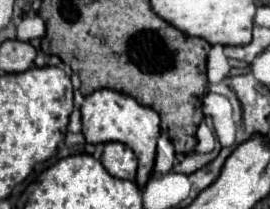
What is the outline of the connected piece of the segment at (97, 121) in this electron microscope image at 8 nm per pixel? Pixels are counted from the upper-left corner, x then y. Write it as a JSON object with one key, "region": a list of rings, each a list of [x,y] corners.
{"region":[[[97,89],[85,97],[85,101],[81,105],[81,121],[83,121],[83,135],[89,143],[97,145],[97,143],[119,141],[119,143],[127,145],[129,149],[133,149],[135,157],[139,159],[137,185],[143,187],[153,171],[155,147],[157,147],[157,139],[159,139],[159,115],[153,109],[139,105],[129,95],[123,95],[113,89]]]}

